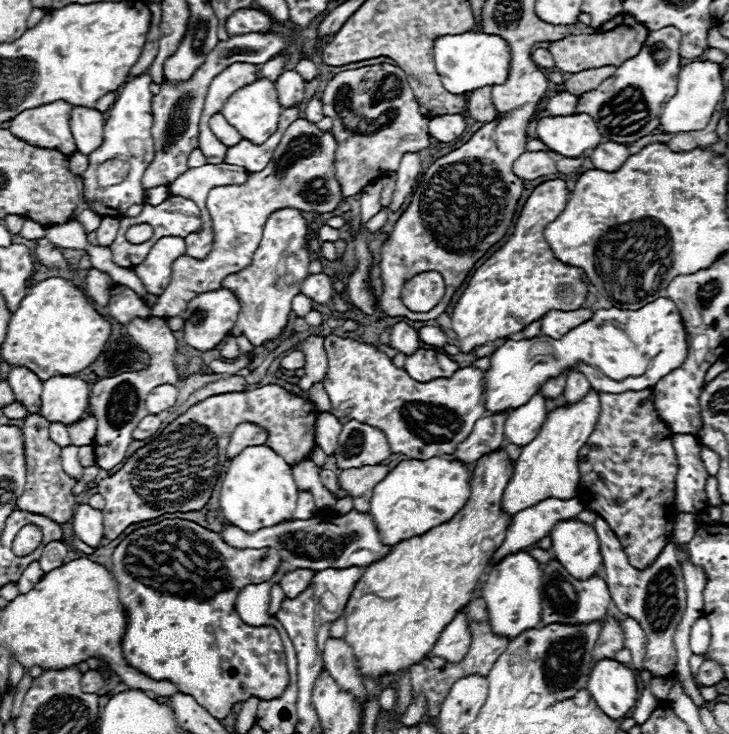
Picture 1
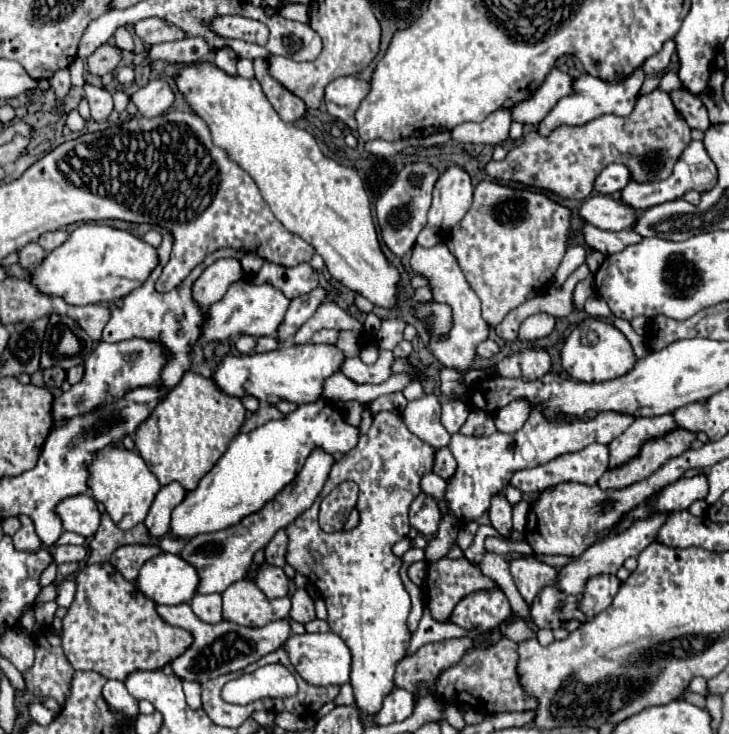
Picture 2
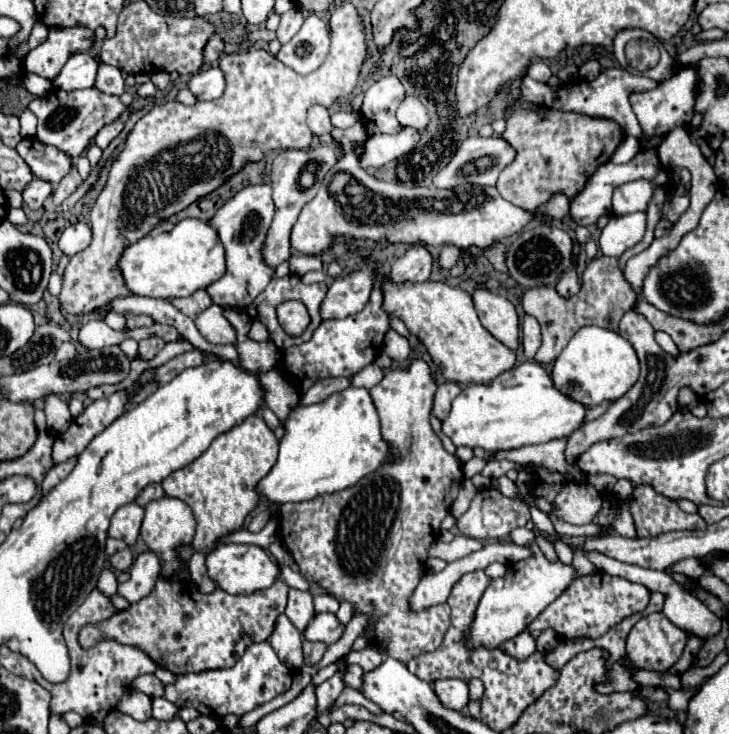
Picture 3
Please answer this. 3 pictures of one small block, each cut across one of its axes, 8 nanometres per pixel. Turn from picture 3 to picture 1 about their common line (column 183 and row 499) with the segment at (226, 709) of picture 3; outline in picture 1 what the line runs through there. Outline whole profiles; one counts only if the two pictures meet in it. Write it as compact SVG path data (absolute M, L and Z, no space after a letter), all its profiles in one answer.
M672 436L672 446L678 458L676 508L678 512L698 514L708 504L704 490L708 472L700 460L700 442L694 436Z

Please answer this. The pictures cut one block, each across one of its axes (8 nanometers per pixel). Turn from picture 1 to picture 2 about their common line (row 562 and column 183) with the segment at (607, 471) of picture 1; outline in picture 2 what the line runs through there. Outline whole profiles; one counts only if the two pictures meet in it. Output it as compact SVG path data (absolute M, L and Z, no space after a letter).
M108 562L90 564L76 572L76 598L62 618L62 650L74 670L94 670L112 680L126 680L136 670L158 670L178 658L192 644L192 636L166 624L158 614L152 600L142 596L136 586L122 578L122 574Z

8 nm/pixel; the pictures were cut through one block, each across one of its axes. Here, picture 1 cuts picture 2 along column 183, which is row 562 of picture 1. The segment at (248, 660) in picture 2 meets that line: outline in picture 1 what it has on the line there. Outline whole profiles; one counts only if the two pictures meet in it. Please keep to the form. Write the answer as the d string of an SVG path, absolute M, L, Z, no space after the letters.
M600 516L596 518L596 522L592 526L600 540L600 552L604 558L604 574L606 574L604 580L610 590L612 602L624 616L634 618L646 634L648 646L646 646L642 670L648 670L656 678L670 678L674 674L676 662L678 662L678 654L676 654L676 646L674 646L674 632L686 610L686 586L684 586L682 566L680 566L676 548L672 544L668 544L650 568L636 570L630 566L626 552L620 546L616 534L610 530L610 526Z

